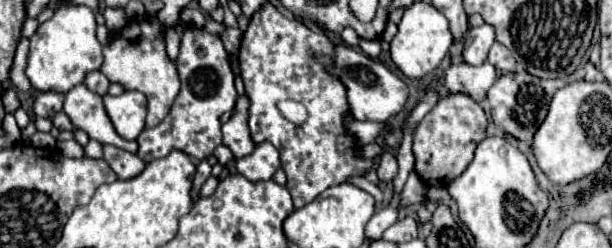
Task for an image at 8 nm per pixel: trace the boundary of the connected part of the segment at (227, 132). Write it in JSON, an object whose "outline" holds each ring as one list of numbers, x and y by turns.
{"outline":[[243,95,235,103,231,119,227,123,223,123,223,127,221,127,223,145,227,145,233,151,235,159,241,159,255,149,255,143,253,143,253,139,249,135,249,127,247,127,247,109,249,109,249,99]]}

